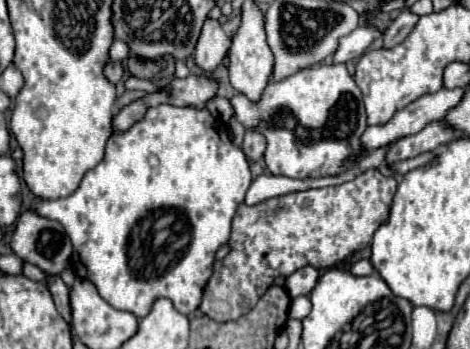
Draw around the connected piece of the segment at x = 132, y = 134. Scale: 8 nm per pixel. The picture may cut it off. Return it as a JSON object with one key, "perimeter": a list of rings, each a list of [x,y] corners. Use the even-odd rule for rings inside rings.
{"perimeter":[[[157,105],[157,107],[151,107],[147,111],[147,115],[141,121],[137,121],[129,131],[113,133],[109,137],[103,161],[85,173],[85,177],[79,183],[79,187],[75,189],[75,193],[71,193],[69,197],[63,197],[63,199],[53,199],[53,201],[51,199],[35,199],[31,203],[31,211],[35,211],[41,217],[55,219],[63,225],[63,229],[67,231],[67,235],[73,243],[73,259],[71,261],[73,261],[73,269],[75,269],[77,277],[91,281],[99,289],[99,295],[107,303],[115,305],[115,309],[127,309],[129,313],[135,313],[137,317],[145,317],[147,309],[151,309],[151,301],[155,301],[155,297],[167,297],[173,301],[173,305],[179,313],[189,315],[199,307],[199,293],[203,291],[207,277],[211,277],[211,265],[215,261],[215,253],[221,245],[227,243],[229,233],[231,233],[231,219],[233,219],[237,207],[243,203],[249,185],[251,185],[251,171],[249,171],[247,157],[239,147],[235,147],[231,143],[231,135],[229,135],[227,125],[223,121],[219,121],[207,109],[199,111],[199,109],[191,109],[191,107]]]}

